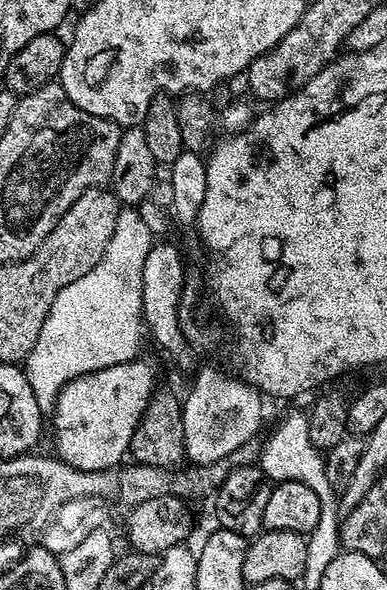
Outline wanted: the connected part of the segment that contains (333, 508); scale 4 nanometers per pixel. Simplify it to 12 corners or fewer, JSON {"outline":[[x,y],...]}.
{"outline":[[304,411],[263,442],[258,464],[275,484],[305,484],[319,519],[340,521],[339,494]]}

